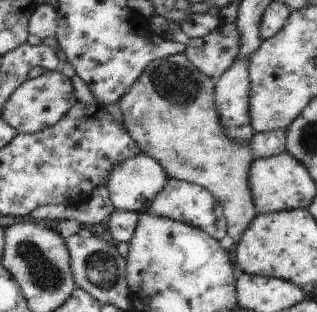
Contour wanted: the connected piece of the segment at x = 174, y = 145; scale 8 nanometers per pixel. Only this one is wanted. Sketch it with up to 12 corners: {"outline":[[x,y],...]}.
{"outline":[[183,53],[147,63],[120,121],[168,179],[218,200],[235,244],[257,215],[248,142]]}

